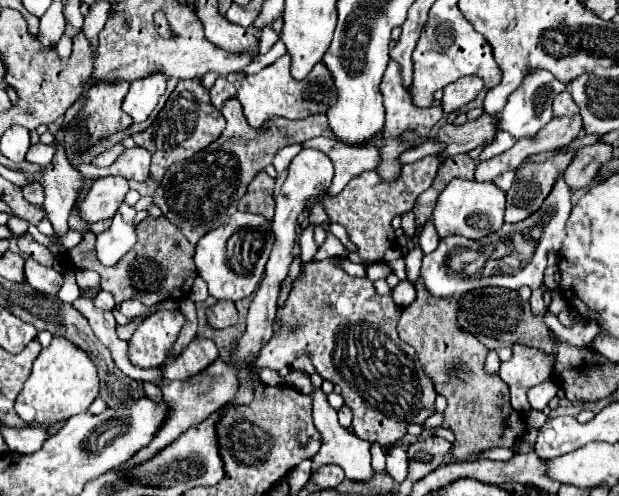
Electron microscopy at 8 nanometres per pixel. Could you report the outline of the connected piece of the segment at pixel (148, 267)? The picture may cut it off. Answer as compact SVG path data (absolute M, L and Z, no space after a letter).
M86 179L82 185L82 191L76 199L76 205L72 207L68 225L70 229L82 233L82 241L70 249L64 259L66 265L74 271L78 269L92 269L102 279L102 289L110 291L116 299L116 303L122 303L126 299L138 299L144 305L154 305L166 299L186 299L190 295L192 283L196 279L196 265L194 265L194 245L188 243L188 239L182 235L178 227L174 227L166 217L146 217L136 225L136 245L130 253L126 253L114 267L104 267L96 259L96 235L88 229L88 223L80 217L78 205L88 195L88 189L94 185L94 179Z

